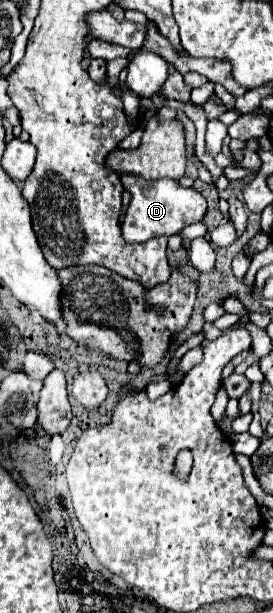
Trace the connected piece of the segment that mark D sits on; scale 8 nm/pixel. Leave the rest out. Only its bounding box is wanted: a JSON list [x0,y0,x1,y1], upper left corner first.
[119,174,207,242]

